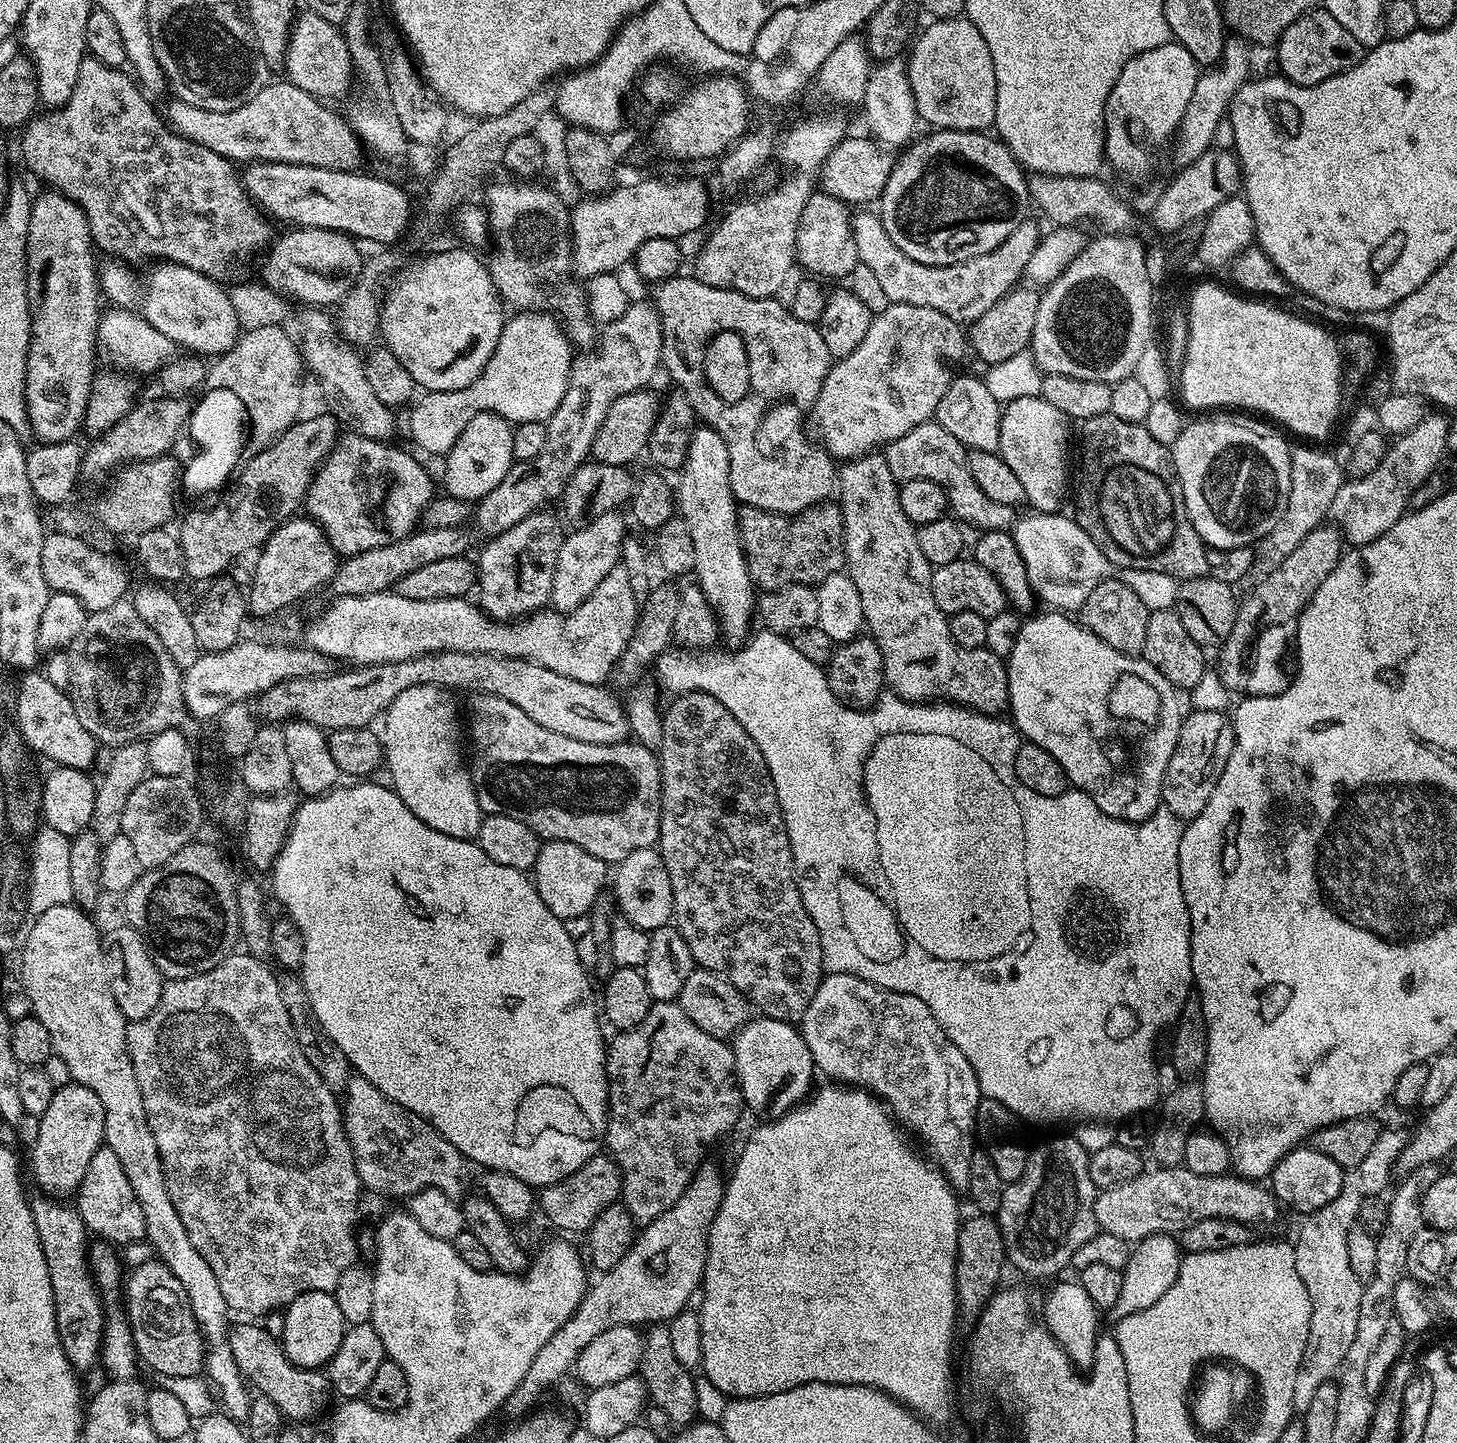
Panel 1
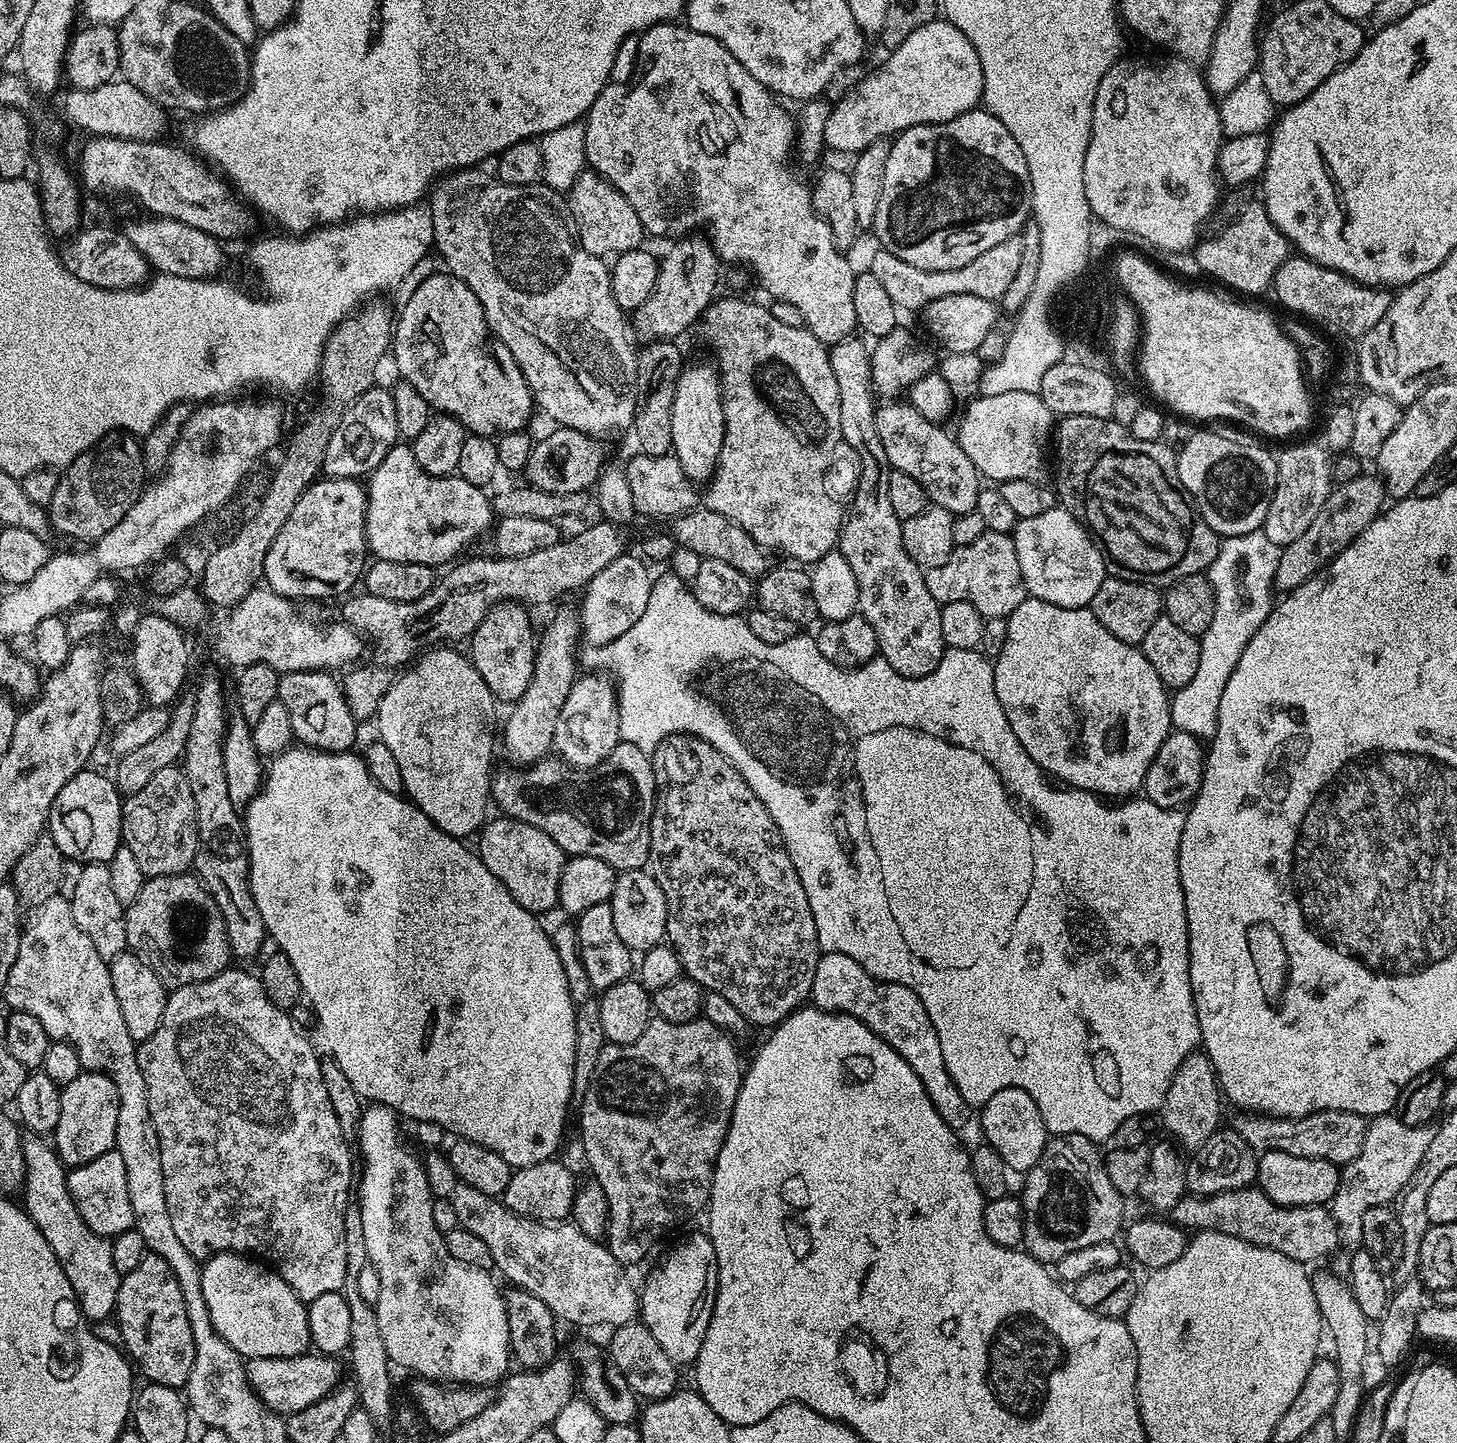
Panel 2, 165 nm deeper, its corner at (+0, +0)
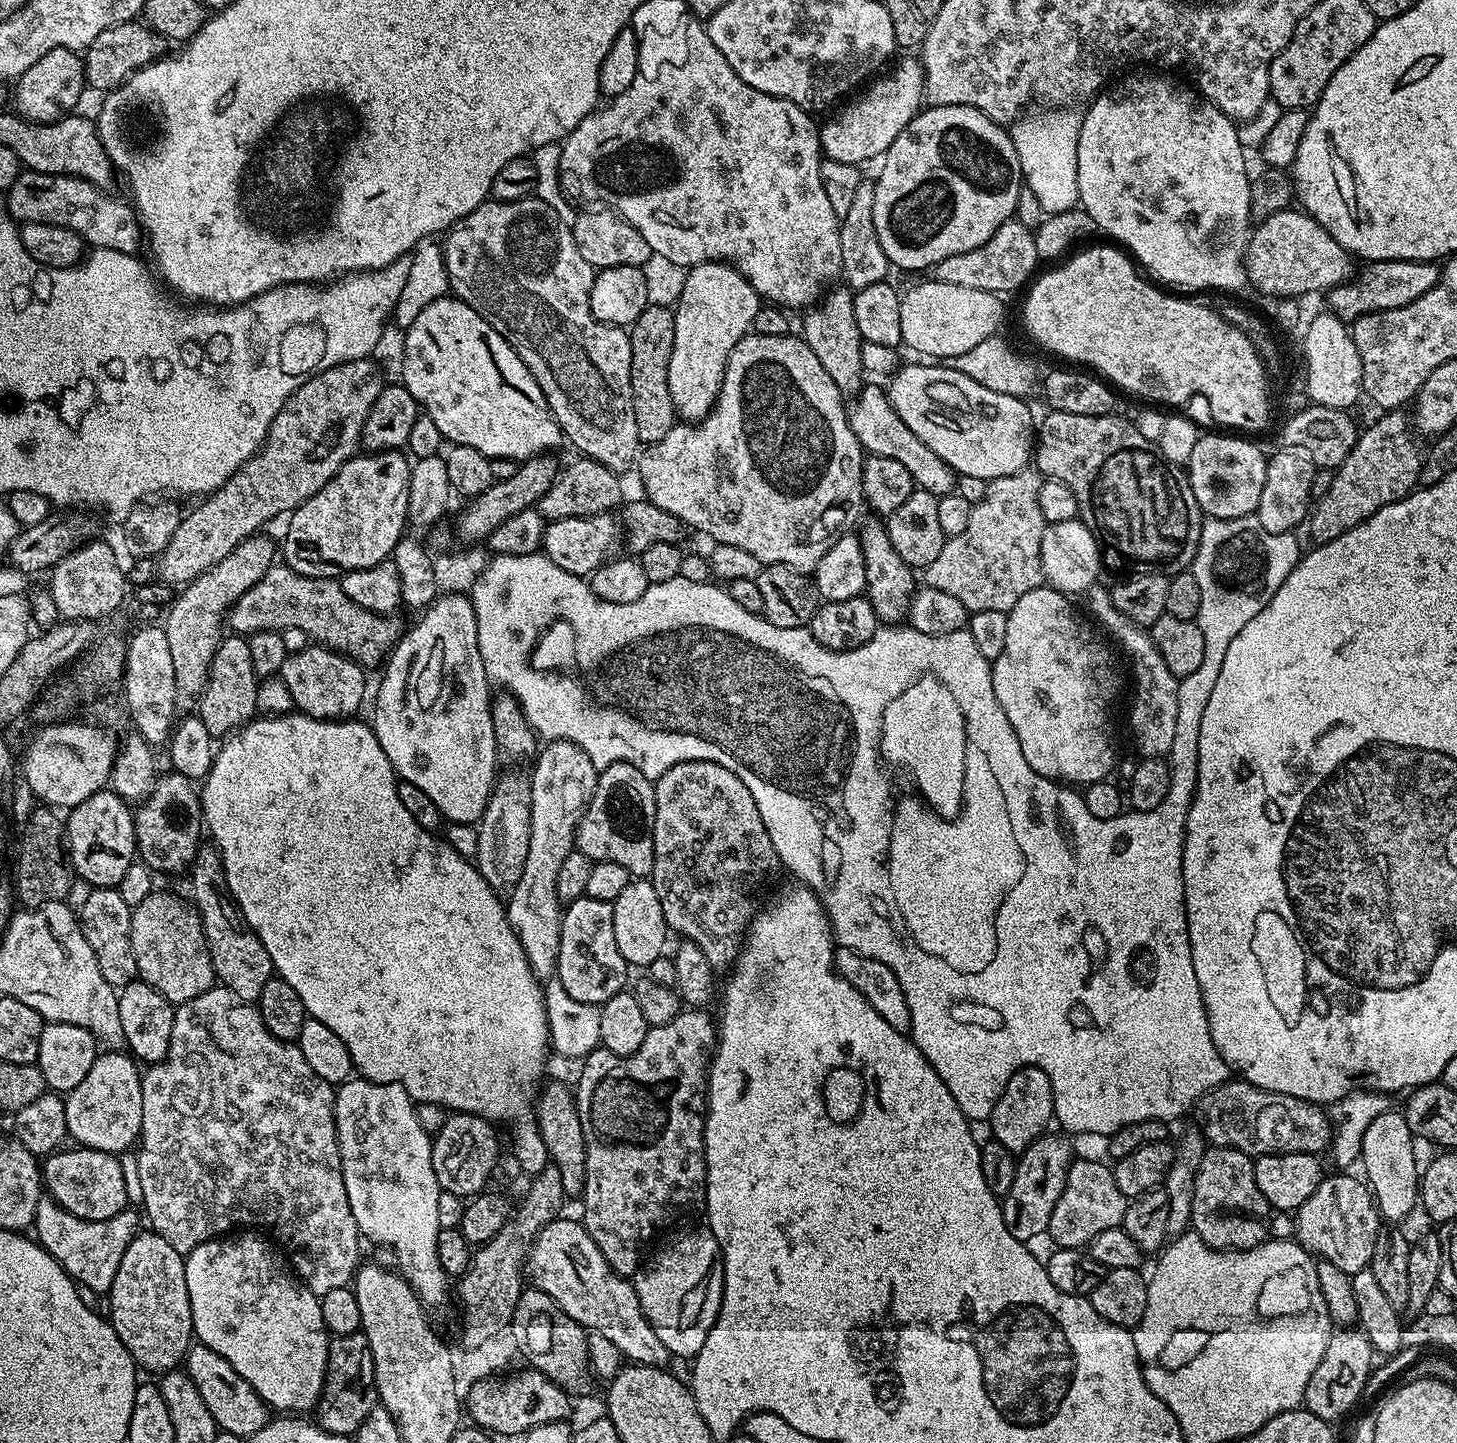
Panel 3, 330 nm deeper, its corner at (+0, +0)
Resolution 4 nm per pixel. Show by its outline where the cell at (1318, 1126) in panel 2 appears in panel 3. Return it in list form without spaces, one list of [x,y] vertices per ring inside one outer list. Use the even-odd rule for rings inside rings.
[[[1229,1078],[1200,1097],[1200,1120],[1204,1139],[1218,1148],[1236,1148],[1247,1156],[1270,1154],[1324,1154],[1329,1151],[1334,1125],[1321,1105],[1286,1094],[1267,1092],[1247,1080]]]

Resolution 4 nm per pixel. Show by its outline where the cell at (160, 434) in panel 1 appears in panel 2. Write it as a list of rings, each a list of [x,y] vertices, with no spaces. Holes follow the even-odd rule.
[[[108,433],[93,449],[68,464],[59,475],[53,498],[46,505],[53,529],[58,534],[87,542],[98,541],[112,530],[143,492],[146,471],[142,449],[139,439],[131,434]]]

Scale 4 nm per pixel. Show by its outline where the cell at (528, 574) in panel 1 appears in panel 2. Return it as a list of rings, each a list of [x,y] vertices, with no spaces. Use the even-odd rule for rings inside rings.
[[[519,602],[495,604],[470,638],[472,664],[478,674],[482,674],[482,682],[490,686],[493,697],[500,702],[514,702],[522,698],[522,694],[526,694],[526,686],[530,686],[532,681],[538,638],[534,632],[532,634],[532,620],[528,612],[529,609]]]

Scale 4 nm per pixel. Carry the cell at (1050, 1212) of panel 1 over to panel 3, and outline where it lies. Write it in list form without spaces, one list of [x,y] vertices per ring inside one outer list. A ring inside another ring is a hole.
[[[1076,1158],[1068,1168],[1062,1198],[1058,1198],[1054,1214],[1050,1214],[1047,1235],[1052,1236],[1056,1248],[1083,1249],[1098,1234],[1102,1234],[1102,1230],[1121,1227],[1127,1209],[1128,1200],[1122,1190],[1118,1190],[1118,1182],[1114,1182],[1114,1174],[1109,1165],[1099,1164],[1096,1160]]]

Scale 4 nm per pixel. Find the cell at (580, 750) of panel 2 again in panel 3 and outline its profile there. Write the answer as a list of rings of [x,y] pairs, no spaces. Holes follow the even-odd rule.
[[[552,740],[539,749],[536,769],[530,772],[530,850],[526,866],[516,887],[506,896],[508,921],[522,942],[526,962],[537,980],[544,982],[553,975],[558,962],[558,938],[562,901],[558,898],[558,870],[566,862],[566,854],[574,851],[576,827],[592,801],[598,770],[578,745],[568,740]]]

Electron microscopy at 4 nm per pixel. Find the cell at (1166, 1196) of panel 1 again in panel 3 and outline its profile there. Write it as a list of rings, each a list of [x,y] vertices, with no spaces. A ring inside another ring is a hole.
[[[1325,1175],[1318,1190],[1314,1190],[1294,1213],[1294,1236],[1297,1241],[1300,1239],[1299,1247],[1349,1274],[1371,1265],[1374,1242],[1382,1230],[1382,1217],[1372,1197],[1372,1189],[1356,1176]]]

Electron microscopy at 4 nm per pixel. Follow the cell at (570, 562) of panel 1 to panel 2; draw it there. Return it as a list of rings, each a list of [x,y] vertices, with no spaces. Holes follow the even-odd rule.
[[[560,608],[552,616],[552,621],[540,632],[536,645],[536,661],[530,686],[526,694],[511,705],[512,713],[508,721],[503,721],[504,748],[513,765],[527,766],[545,759],[553,751],[554,726],[558,726],[558,714],[566,703],[566,694],[574,686],[578,677],[578,649],[582,644],[582,616],[572,608]]]

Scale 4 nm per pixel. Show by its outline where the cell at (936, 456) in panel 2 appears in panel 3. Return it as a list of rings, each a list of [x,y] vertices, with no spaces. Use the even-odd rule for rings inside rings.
[[[871,382],[865,383],[847,405],[847,409],[850,430],[854,430],[854,438],[858,438],[865,453],[902,462],[902,466],[910,470],[917,488],[924,488],[935,496],[942,497],[957,487],[957,473],[942,458],[938,458],[938,454],[934,454],[934,450],[930,450],[930,446],[922,442],[922,438],[914,438],[910,426],[906,426],[902,418],[898,418],[898,410],[894,410],[894,406],[888,401],[887,391],[881,385],[879,388]]]

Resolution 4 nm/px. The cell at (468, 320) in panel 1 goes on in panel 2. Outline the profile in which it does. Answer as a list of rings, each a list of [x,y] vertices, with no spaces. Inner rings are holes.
[[[443,275],[426,278],[395,317],[390,353],[397,360],[400,380],[414,386],[432,410],[455,417],[469,433],[495,437],[502,432],[521,431],[534,409],[534,393],[528,379],[510,350],[498,337],[490,335],[486,314],[478,298],[474,298],[474,290],[457,276]]]

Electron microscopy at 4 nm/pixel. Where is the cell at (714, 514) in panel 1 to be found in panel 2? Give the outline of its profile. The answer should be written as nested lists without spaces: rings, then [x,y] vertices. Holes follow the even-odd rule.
[[[689,363],[680,373],[674,390],[674,410],[670,414],[672,452],[686,478],[693,482],[708,482],[715,476],[724,441],[724,396],[720,392],[720,373],[708,364]]]

